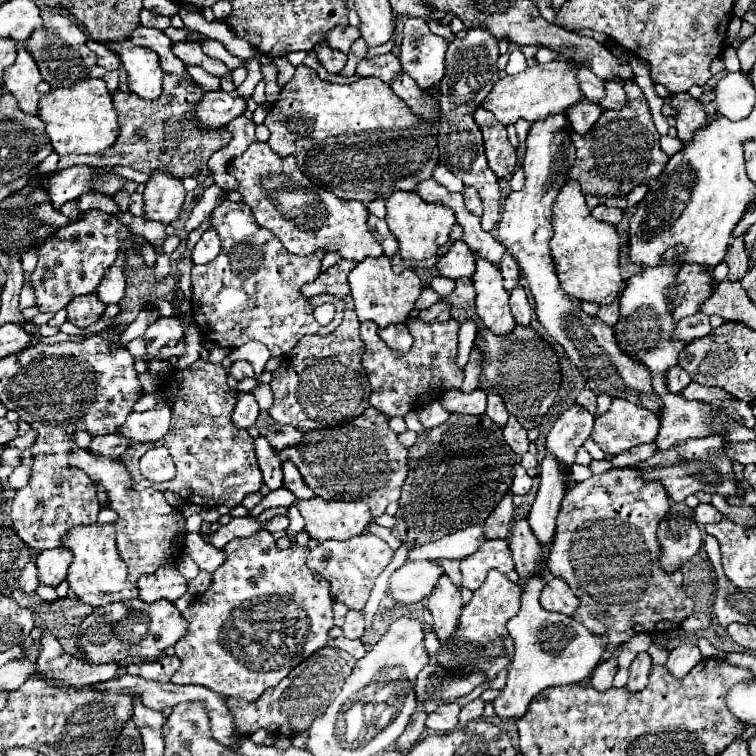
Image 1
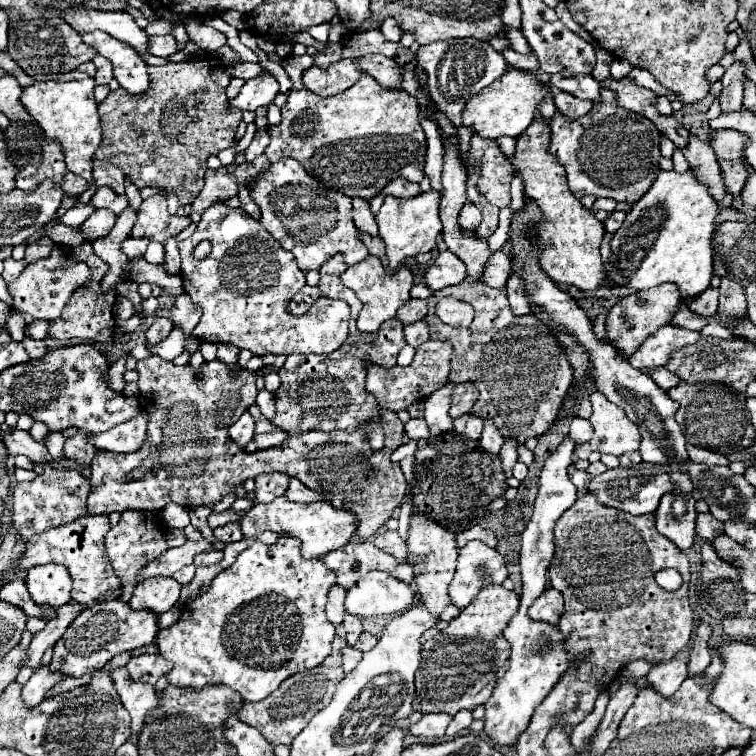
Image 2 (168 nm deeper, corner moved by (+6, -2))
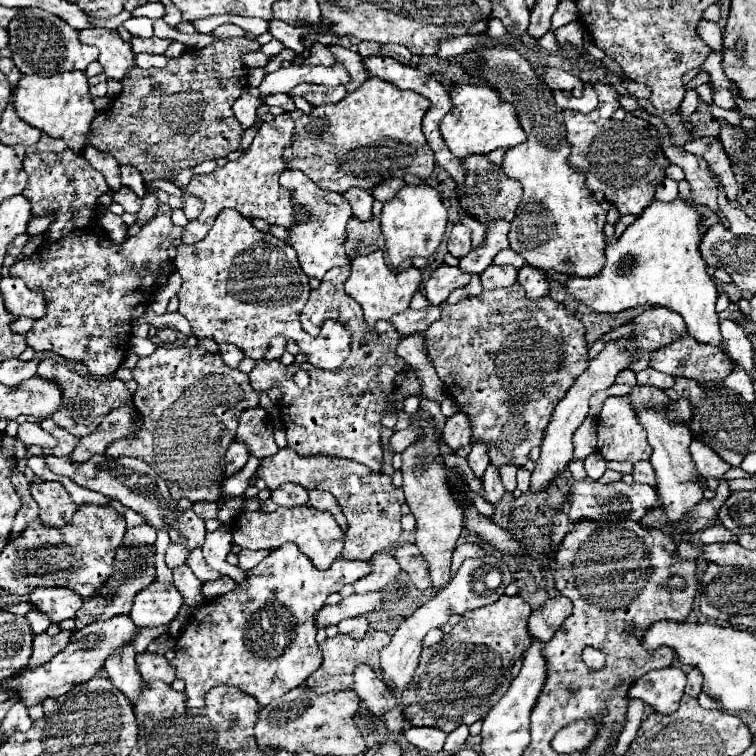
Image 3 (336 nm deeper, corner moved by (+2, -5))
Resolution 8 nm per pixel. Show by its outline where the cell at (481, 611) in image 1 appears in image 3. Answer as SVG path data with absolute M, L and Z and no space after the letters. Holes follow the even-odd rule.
M502 595L496 603L464 613L458 625L454 625L454 629L448 635L444 635L440 643L426 647L422 651L420 665L414 673L414 685L402 697L404 715L410 719L410 723L416 727L438 727L450 733L460 723L472 725L474 721L484 719L488 715L488 709L494 705L494 701L500 699L502 693L508 689L512 681L510 669L522 657L524 649L532 641L526 627L528 615L530 615L530 605L520 595L514 597Z

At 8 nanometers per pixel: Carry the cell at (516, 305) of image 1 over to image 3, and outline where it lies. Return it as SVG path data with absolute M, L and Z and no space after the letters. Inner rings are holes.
M524 265L518 271L518 283L524 287L528 299L540 299L548 293L548 281L546 281L544 271L534 269L530 265Z

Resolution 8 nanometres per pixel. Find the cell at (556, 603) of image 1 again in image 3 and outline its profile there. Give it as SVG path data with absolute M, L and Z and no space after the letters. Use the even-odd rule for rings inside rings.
M564 595L548 599L528 617L528 629L540 641L550 641L556 629L564 623L564 619L572 613L572 601Z

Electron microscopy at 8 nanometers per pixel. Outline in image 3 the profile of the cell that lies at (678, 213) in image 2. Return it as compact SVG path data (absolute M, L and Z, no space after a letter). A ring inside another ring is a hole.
M680 195L670 203L654 199L618 241L606 247L606 267L600 277L570 277L566 283L568 293L598 313L618 313L646 303L668 307L684 317L688 335L696 341L722 347L714 311L718 293L700 255L700 221L696 207Z

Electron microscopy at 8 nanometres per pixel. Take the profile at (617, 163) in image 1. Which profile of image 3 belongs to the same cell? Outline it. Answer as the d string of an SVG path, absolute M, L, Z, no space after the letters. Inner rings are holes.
M598 85L598 107L588 113L564 111L566 121L566 139L572 149L568 163L584 171L586 187L596 193L602 191L604 197L620 211L620 215L640 215L644 205L654 199L656 187L666 177L666 167L670 165L664 157L660 145L660 133L630 133L642 129L638 125L640 117L628 115L616 101L616 89L612 85Z

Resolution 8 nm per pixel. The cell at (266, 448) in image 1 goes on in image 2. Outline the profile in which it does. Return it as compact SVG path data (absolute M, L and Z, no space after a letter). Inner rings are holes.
M280 472L262 474L256 478L256 502L272 502L278 496L284 496L288 490L290 476L284 476Z

